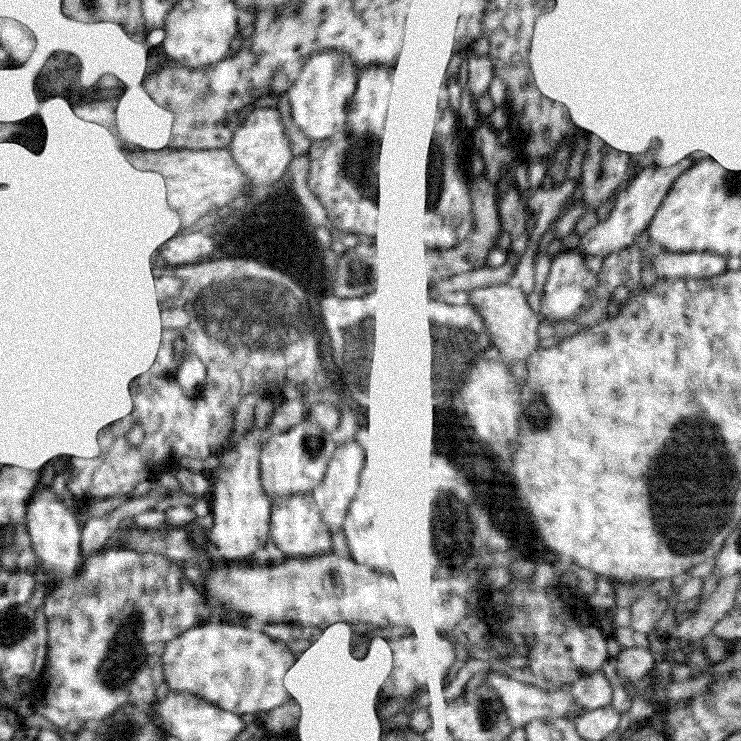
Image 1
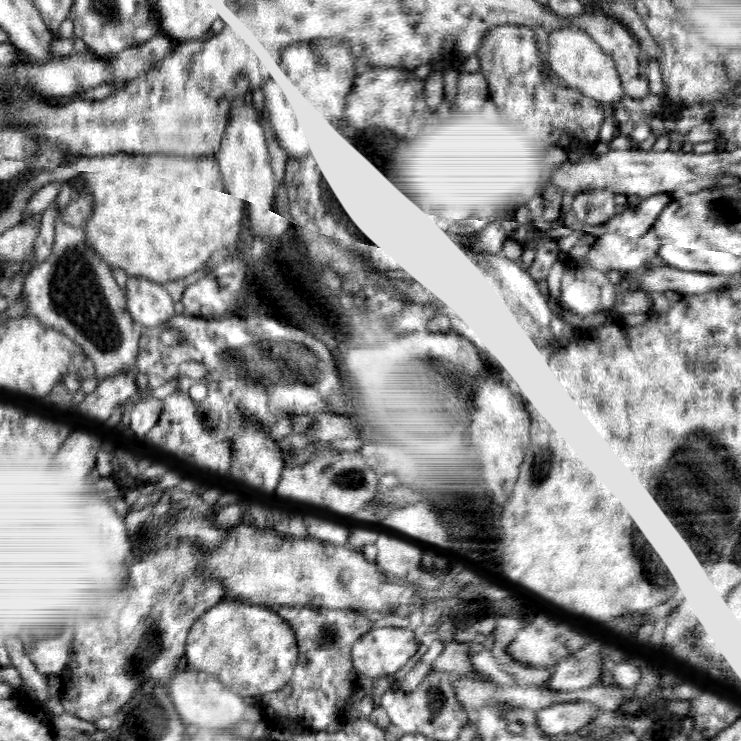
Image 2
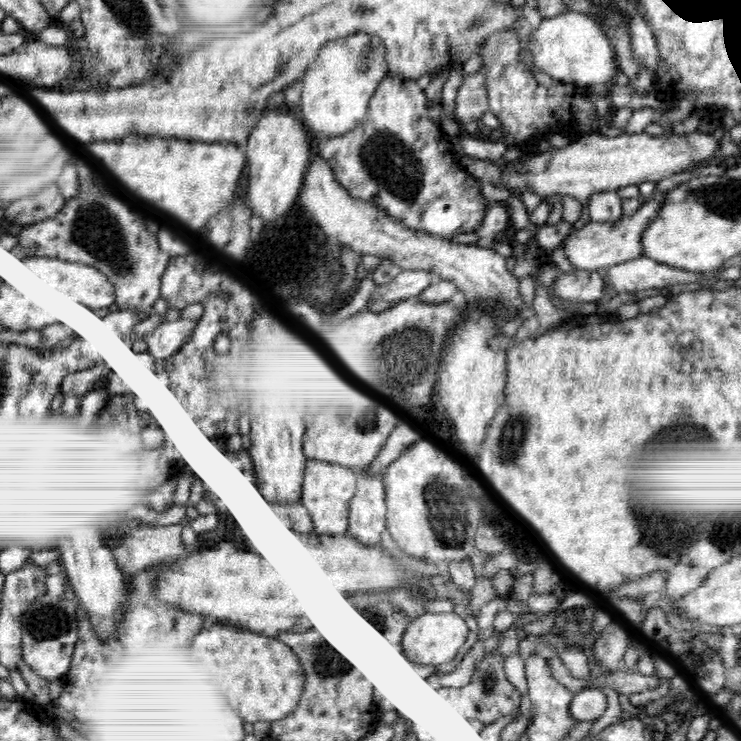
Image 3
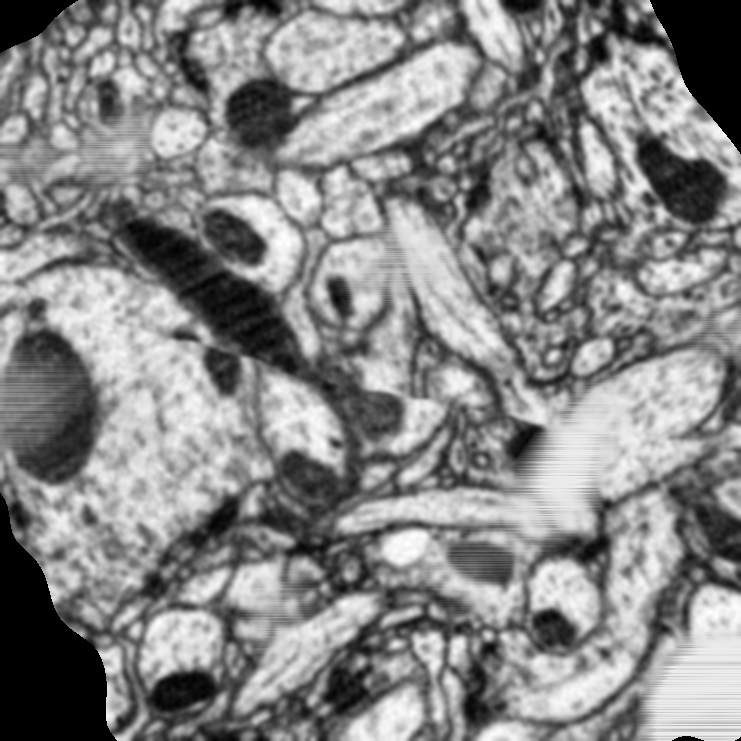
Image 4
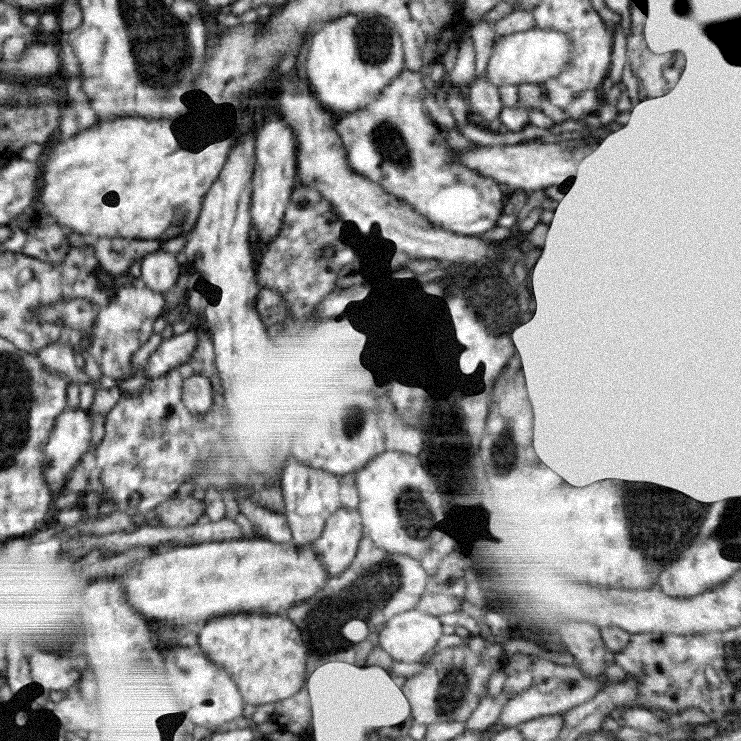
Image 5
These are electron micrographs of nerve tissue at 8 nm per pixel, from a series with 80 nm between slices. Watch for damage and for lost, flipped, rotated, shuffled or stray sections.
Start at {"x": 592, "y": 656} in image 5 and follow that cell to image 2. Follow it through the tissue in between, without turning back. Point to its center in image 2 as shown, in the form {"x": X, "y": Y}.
{"x": 577, "y": 672}

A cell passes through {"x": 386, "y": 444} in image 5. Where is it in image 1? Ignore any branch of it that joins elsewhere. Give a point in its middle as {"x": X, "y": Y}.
{"x": 296, "y": 464}

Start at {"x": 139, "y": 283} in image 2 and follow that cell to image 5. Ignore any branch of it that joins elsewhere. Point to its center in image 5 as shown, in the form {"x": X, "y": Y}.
{"x": 161, "y": 271}

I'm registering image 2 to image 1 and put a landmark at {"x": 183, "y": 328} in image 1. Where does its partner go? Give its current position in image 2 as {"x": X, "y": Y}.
{"x": 202, "y": 381}

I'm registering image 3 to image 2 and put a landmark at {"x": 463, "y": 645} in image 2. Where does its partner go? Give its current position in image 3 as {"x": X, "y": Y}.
{"x": 507, "y": 630}

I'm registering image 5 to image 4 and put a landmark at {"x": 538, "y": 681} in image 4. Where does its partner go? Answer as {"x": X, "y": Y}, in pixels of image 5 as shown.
{"x": 413, "y": 7}

